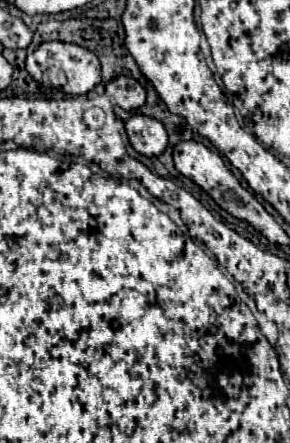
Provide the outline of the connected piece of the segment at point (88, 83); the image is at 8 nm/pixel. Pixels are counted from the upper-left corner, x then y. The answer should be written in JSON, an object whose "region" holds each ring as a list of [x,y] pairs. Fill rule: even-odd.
{"region":[[[43,42],[35,52],[27,54],[27,72],[39,82],[47,68],[61,68],[67,74],[65,92],[81,96],[101,82],[101,66],[93,52],[67,42]]]}

